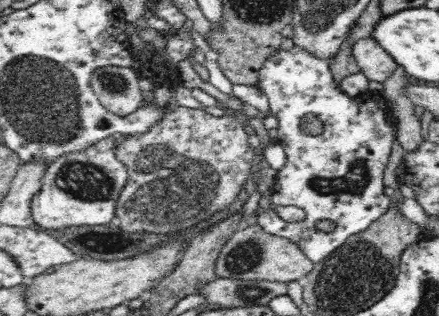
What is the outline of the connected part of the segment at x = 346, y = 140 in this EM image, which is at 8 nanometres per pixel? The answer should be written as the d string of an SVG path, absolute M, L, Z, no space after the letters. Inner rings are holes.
M297 46L289 52L275 52L264 61L260 68L258 83L269 99L269 108L277 117L277 145L285 150L287 162L277 170L275 184L268 197L276 206L295 206L303 209L306 219L288 223L275 212L261 214L257 223L264 232L288 238L314 263L322 261L330 252L338 249L352 234L357 234L371 226L372 222L385 215L392 204L392 198L385 193L383 178L389 162L393 145L398 140L396 119L386 100L383 106L375 100L371 92L351 97L337 85L326 59L315 58L309 51ZM308 112L315 114L321 122L319 126L301 126L301 118ZM317 220L333 220L336 230L333 233L321 233L313 224Z

